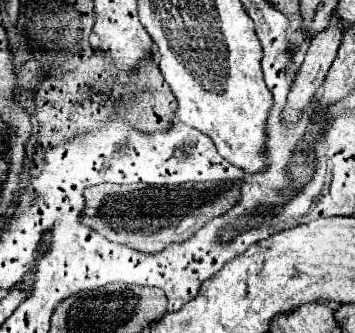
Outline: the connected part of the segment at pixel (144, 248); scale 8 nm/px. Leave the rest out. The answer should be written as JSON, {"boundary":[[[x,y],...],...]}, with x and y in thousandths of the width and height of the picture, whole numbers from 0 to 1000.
{"boundary":[[[572,547],[482,565],[442,565],[420,553],[279,553],[245,565],[234,595],[234,679],[279,697],[301,721],[358,733],[369,751],[437,763],[465,751],[476,733],[532,721],[583,661],[645,637],[679,595],[679,559],[668,547]]]}

